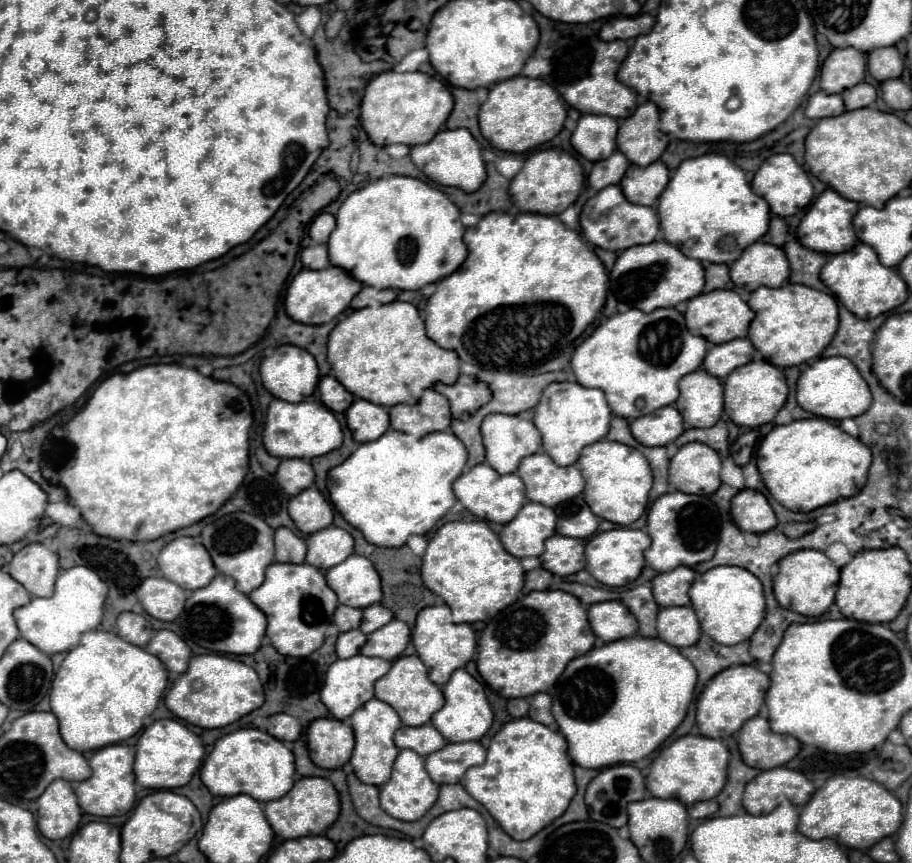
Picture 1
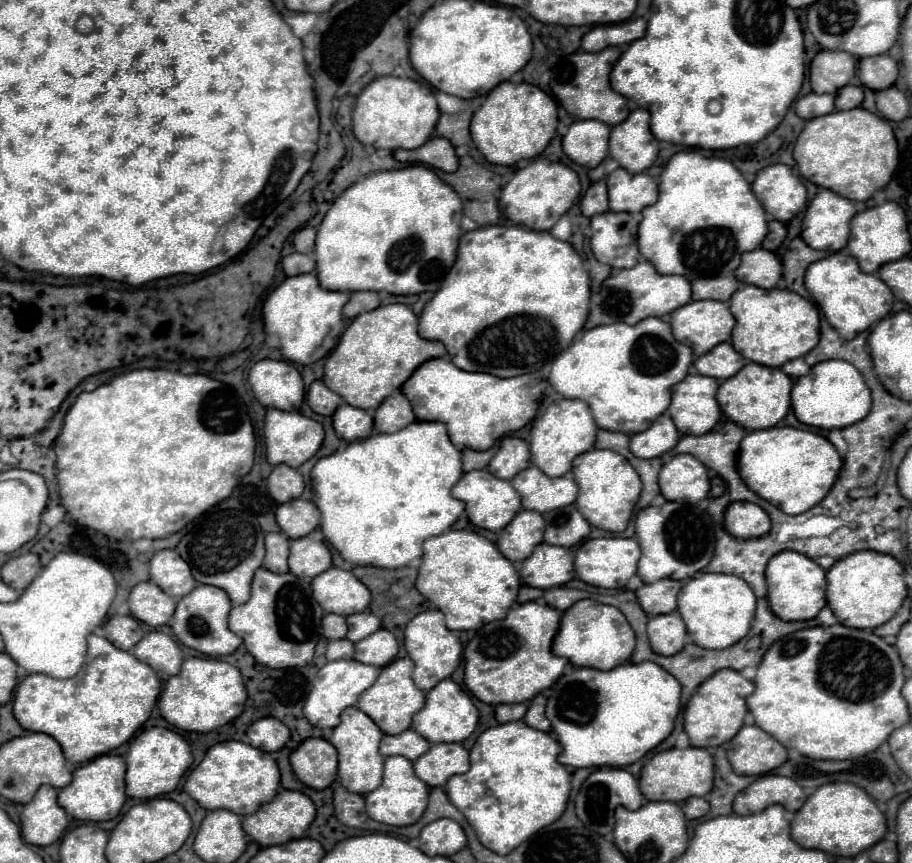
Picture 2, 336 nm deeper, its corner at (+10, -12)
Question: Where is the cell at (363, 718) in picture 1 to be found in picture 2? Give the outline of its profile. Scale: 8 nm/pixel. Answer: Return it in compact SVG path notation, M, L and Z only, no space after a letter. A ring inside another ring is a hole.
M350 706L340 714L340 724L332 730L330 742L334 744L338 753L338 780L350 792L368 794L382 784L384 756L380 756L378 752L382 736L384 734L380 732L380 728L358 706Z

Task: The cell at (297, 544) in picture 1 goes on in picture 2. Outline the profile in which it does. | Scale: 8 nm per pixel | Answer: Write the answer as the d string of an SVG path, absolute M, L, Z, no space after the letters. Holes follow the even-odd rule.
M282 532L266 534L264 568L268 568L270 572L288 572L288 546L290 540Z

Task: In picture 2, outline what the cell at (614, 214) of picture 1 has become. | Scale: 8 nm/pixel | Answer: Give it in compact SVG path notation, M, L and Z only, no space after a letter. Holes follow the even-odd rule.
M604 212L592 216L590 248L598 262L612 268L632 268L640 262L636 244L638 218L628 212Z

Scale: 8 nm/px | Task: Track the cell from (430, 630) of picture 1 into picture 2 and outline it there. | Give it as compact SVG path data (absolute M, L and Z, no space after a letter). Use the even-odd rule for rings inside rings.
M428 610L414 616L404 630L404 646L408 656L414 660L414 684L422 690L434 688L440 680L450 678L450 674L461 663L463 646L455 632L446 628L444 614L440 610Z

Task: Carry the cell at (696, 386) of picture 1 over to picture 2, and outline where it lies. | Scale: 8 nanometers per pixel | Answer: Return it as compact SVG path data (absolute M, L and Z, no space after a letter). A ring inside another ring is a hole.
M688 374L672 388L672 404L668 414L682 434L700 436L714 428L720 418L716 390L718 380L700 374Z

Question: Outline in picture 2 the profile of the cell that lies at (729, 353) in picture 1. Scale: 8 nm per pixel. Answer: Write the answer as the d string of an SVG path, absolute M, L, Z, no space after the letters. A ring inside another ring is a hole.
M724 342L712 348L712 352L706 352L696 360L696 370L704 376L712 376L716 380L726 380L734 376L746 360L732 348L732 344Z

